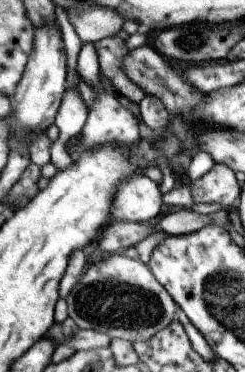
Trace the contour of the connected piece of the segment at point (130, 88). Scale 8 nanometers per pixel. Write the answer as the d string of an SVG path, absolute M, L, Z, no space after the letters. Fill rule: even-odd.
M112 35L93 42L93 45L96 49L100 74L110 80L110 84L118 94L138 104L145 94L123 75L121 60L124 54L128 52L124 41L118 36Z

